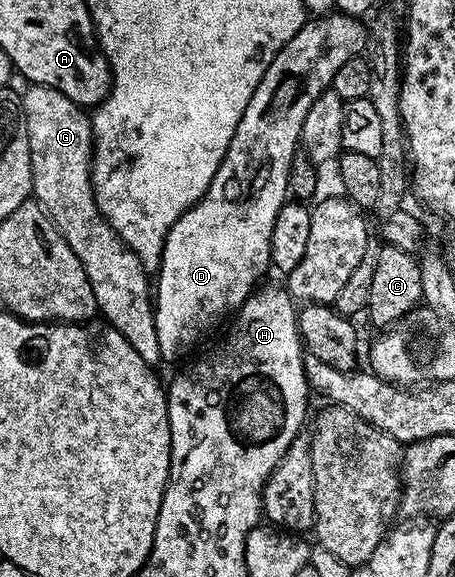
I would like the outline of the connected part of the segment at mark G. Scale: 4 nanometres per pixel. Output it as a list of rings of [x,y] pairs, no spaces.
[[[30,84],[27,92],[21,93],[22,113],[26,115],[26,125],[30,135],[30,161],[34,175],[33,199],[41,204],[42,209],[50,216],[50,220],[58,228],[58,233],[72,246],[72,254],[80,258],[84,266],[84,274],[88,274],[88,282],[92,286],[92,294],[96,294],[98,312],[105,323],[111,324],[144,358],[144,362],[154,366],[162,360],[160,338],[156,338],[156,322],[152,303],[152,284],[146,281],[148,269],[140,262],[140,258],[116,234],[110,223],[102,217],[99,197],[94,191],[90,167],[94,161],[94,126],[87,109],[83,105],[72,102],[60,90],[49,88],[43,84]]]

